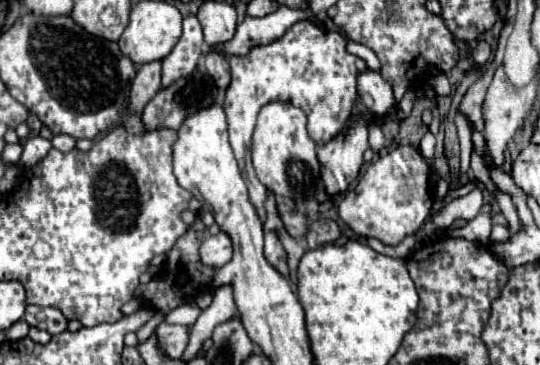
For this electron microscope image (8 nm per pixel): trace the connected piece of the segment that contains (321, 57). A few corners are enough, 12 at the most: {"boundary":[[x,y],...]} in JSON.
{"boundary":[[295,22],[229,56],[229,142],[261,220],[251,164],[261,106],[293,102],[317,146],[341,132],[369,70],[335,28]]}

